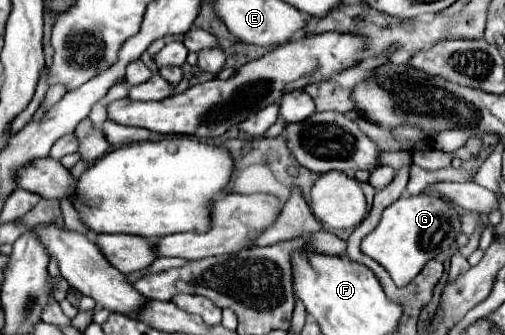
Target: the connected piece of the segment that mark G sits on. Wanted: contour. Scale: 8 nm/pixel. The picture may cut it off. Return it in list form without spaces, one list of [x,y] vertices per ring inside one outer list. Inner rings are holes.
[[[428,194],[402,196],[382,214],[380,224],[361,242],[361,251],[386,268],[396,286],[412,282],[424,264],[436,258],[440,252],[450,250],[456,236],[460,234],[460,220],[456,206],[448,200]]]

